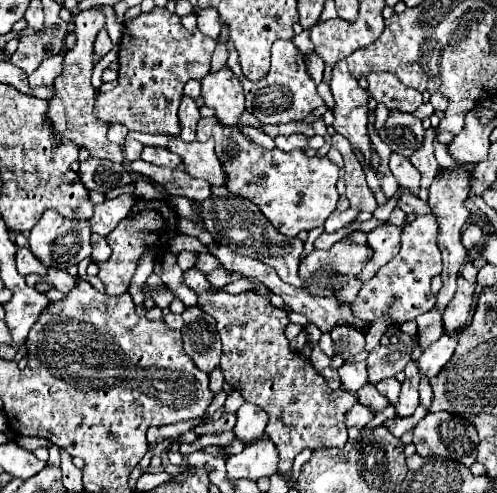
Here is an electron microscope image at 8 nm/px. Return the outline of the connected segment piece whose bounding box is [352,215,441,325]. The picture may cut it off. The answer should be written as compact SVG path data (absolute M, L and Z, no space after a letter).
M420 215L402 229L400 253L358 291L358 297L352 303L352 313L356 313L356 317L368 321L368 325L380 317L388 317L392 325L400 325L414 321L418 315L432 309L436 296L431 291L431 280L441 274L441 253L436 245L436 231L438 225L434 215Z

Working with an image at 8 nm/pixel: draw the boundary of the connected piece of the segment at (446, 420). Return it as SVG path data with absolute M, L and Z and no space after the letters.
M438 411L438 413L428 413L414 427L414 445L416 445L416 453L422 457L438 455L438 457L446 457L446 459L452 459L452 461L458 461L458 463L470 467L476 461L478 433L468 419L448 413L448 411Z

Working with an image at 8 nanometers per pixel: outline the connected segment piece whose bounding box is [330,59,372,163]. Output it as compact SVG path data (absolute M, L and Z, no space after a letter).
M346 59L336 61L332 69L332 81L330 89L334 95L334 129L336 133L344 135L352 147L360 149L360 153L366 157L366 163L370 161L370 137L368 137L368 93L358 85L358 81L348 73Z

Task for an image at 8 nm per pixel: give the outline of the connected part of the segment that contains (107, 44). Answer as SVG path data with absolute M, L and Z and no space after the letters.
M106 27L96 35L96 41L94 41L94 51L100 55L100 57L104 57L108 51L112 51L112 47L114 47L114 43L110 41L110 37L108 37L108 31L106 31Z

